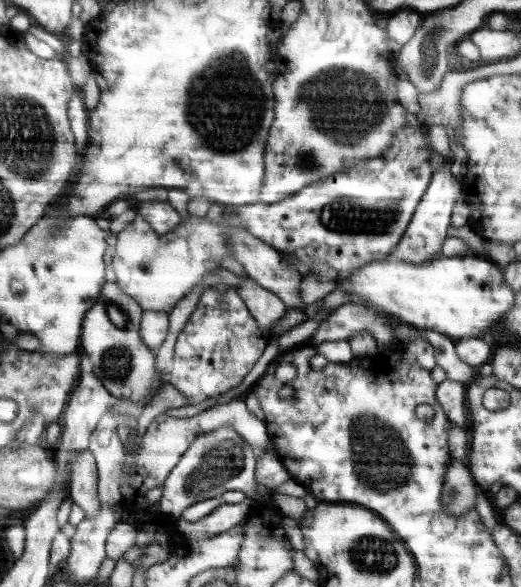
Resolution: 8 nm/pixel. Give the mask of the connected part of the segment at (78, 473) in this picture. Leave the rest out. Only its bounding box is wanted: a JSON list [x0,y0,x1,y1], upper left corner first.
[69,449,101,517]

